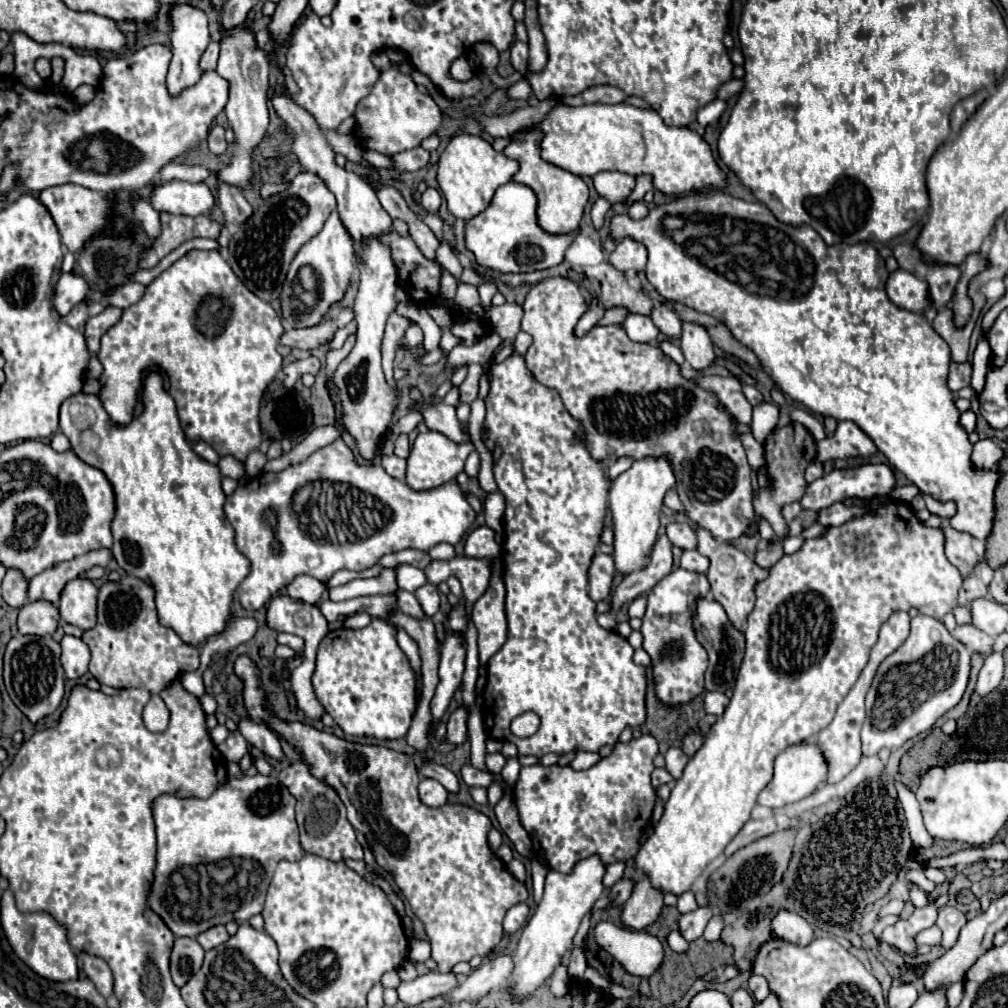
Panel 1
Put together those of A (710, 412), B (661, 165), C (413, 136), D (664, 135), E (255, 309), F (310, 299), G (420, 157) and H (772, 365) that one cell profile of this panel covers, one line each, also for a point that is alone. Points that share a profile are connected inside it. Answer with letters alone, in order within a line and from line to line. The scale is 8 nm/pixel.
A
B D
C
E
F
G
H

